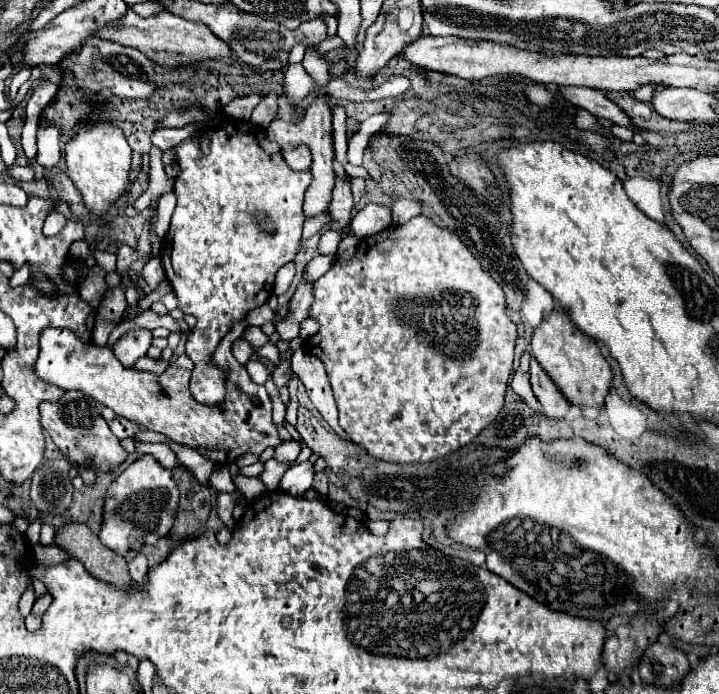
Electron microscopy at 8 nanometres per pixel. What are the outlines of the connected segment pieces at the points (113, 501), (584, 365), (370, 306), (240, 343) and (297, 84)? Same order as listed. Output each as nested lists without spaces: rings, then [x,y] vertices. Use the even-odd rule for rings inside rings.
[[[152,455],[138,457],[120,475],[116,475],[106,489],[98,533],[100,541],[118,555],[140,551],[144,543],[154,545],[172,529],[178,513],[178,499],[180,491],[172,479],[172,473],[164,469]]]
[[[554,309],[542,325],[534,331],[532,341],[532,355],[542,365],[542,369],[548,373],[548,377],[556,383],[558,391],[564,395],[564,399],[570,405],[576,405],[580,409],[584,407],[596,407],[602,409],[606,403],[606,397],[610,393],[612,383],[612,371],[606,359],[602,357],[596,343],[584,335],[564,311]]]
[[[420,215],[402,227],[388,227],[372,237],[364,237],[358,243],[356,255],[348,263],[336,261],[332,269],[314,283],[314,297],[316,301],[312,305],[310,315],[320,321],[320,331],[304,341],[304,349],[324,361],[340,413],[340,427],[350,435],[352,443],[364,447],[370,457],[390,463],[428,463],[468,445],[472,439],[478,437],[484,427],[488,427],[498,417],[504,405],[508,377],[512,373],[516,325],[506,315],[506,301],[500,285],[488,273],[482,271],[474,255],[466,249],[466,245],[462,245],[462,241],[454,233],[450,233],[450,229],[438,227],[436,223]],[[440,345],[454,345],[460,355],[450,357]]]
[[[236,339],[236,341],[234,341],[234,357],[236,357],[242,365],[248,363],[250,353],[252,353],[252,347],[250,347],[250,343],[248,343],[246,339]]]
[[[290,65],[286,71],[286,79],[284,79],[284,97],[286,97],[288,105],[298,107],[308,97],[314,97],[314,89],[318,89],[318,87],[312,81],[314,79],[310,75],[306,75],[302,65]]]

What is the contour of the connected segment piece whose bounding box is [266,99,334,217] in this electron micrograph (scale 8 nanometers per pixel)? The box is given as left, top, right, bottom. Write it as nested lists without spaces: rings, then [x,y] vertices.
[[[320,99],[316,103],[312,103],[306,111],[306,115],[290,125],[286,121],[272,121],[266,127],[266,135],[280,143],[282,151],[290,151],[292,147],[298,145],[306,145],[312,151],[312,183],[306,189],[304,195],[304,215],[306,217],[318,217],[318,215],[326,215],[330,209],[330,201],[332,201],[332,189],[334,189],[334,141],[332,141],[332,111],[328,109],[328,105]]]

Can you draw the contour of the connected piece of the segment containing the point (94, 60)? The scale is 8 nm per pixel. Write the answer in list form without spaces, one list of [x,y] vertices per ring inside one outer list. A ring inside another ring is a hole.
[[[90,37],[82,51],[80,57],[70,57],[58,65],[60,69],[70,69],[76,75],[76,81],[82,85],[82,89],[100,93],[102,89],[108,89],[112,95],[126,97],[126,99],[148,99],[156,93],[158,85],[154,81],[154,67],[152,61],[144,55],[138,53],[138,49],[122,47],[112,41],[104,41],[100,37]]]

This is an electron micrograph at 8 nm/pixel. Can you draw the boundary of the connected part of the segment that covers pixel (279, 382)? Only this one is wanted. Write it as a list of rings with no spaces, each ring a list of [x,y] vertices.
[[[280,357],[280,363],[274,367],[272,371],[272,381],[276,383],[276,387],[286,387],[286,383],[292,377],[292,369],[290,369],[290,359]]]

